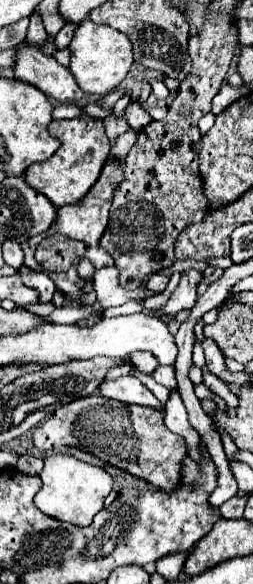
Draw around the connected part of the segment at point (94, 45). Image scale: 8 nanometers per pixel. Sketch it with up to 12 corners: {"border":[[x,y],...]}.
{"border":[[84,19],[70,71],[86,93],[104,95],[132,65],[130,39]]}

